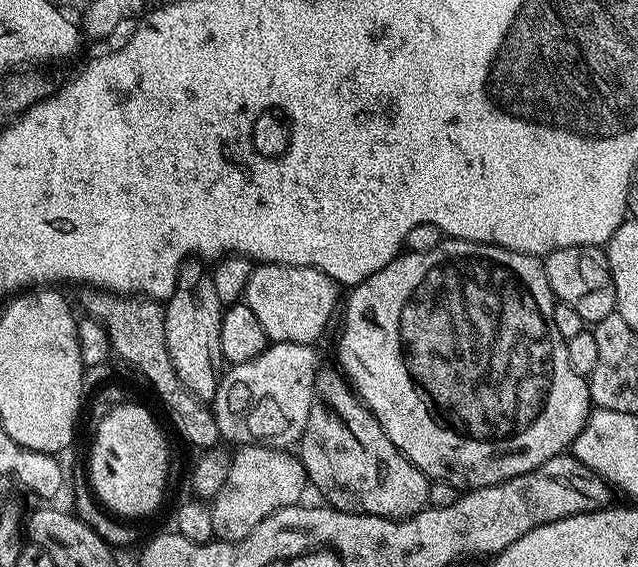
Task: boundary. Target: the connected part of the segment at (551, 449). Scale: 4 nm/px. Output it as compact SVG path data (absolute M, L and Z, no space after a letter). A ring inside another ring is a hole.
M447 237L442 241L444 243L439 243L436 247L429 248L428 251L409 252L410 250L408 250L406 253L396 255L393 261L389 261L389 265L385 265L380 271L373 273L365 281L354 284L354 286L350 288L351 296L348 297L347 308L343 311L343 332L339 335L339 363L343 366L344 373L351 378L352 385L350 384L350 386L353 388L358 402L374 415L375 420L381 425L381 429L385 429L389 441L393 441L395 448L399 450L414 467L421 469L432 480L451 483L460 489L488 487L489 485L497 485L498 483L509 481L521 473L529 473L533 469L545 465L545 461L564 454L564 452L574 444L575 439L581 433L581 429L587 424L588 415L590 415L593 410L591 388L588 380L584 378L584 376L573 373L573 365L569 365L567 340L561 337L561 333L557 333L557 329L553 325L553 309L555 308L557 300L555 296L551 294L551 286L549 285L547 274L543 268L542 258L510 251L504 247L497 247L493 243L474 243L472 239L452 239Z

